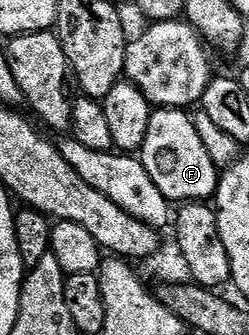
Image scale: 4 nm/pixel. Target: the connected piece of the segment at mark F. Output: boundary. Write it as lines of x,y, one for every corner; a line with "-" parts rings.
153,108
150,127
146,131
144,146
138,150
138,156
150,179
154,179
158,191
166,195
169,203
208,203
215,198
222,173
214,159
210,159
191,112

